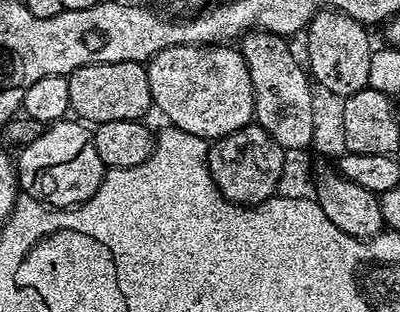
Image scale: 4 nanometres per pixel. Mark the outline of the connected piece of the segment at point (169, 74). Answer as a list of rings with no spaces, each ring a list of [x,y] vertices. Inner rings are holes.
[[[230,44],[216,46],[169,46],[145,63],[148,72],[148,88],[152,88],[153,109],[167,118],[169,125],[197,138],[213,140],[223,138],[254,122],[254,97],[252,76],[248,76],[248,64],[244,64],[241,49]]]

